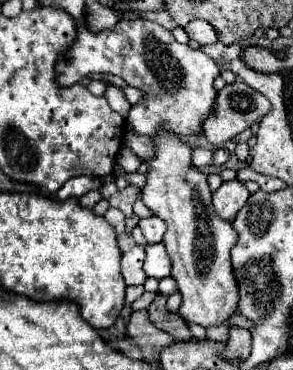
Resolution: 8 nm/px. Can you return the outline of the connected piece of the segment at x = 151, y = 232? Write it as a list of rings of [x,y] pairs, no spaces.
[[[157,216],[139,220],[139,228],[143,232],[143,236],[147,238],[147,242],[161,242],[163,234],[165,234],[165,222],[161,222]]]

